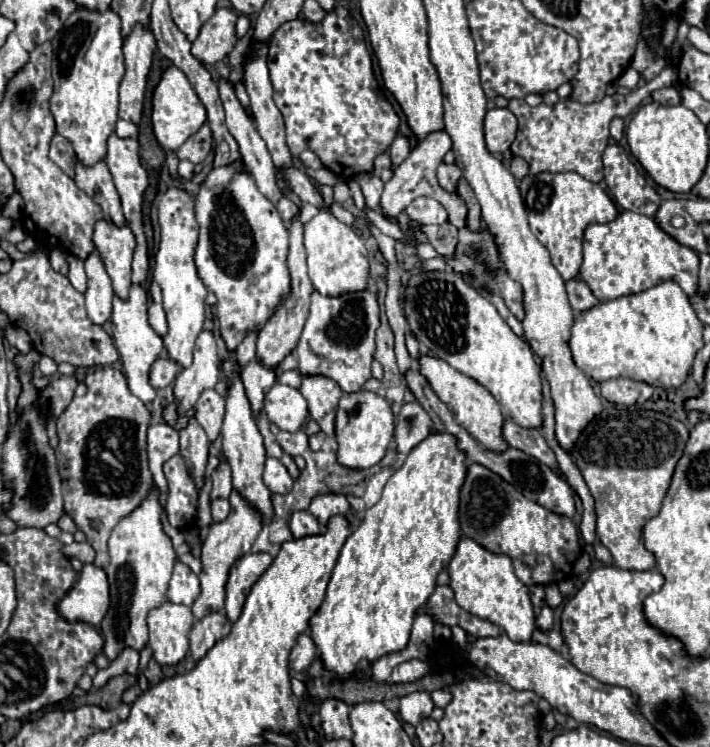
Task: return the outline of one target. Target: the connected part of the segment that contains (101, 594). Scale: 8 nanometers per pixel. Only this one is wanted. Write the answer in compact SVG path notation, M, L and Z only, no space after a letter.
M85 564L81 568L79 580L59 602L59 612L63 618L75 622L87 622L99 626L109 608L109 584L101 568Z

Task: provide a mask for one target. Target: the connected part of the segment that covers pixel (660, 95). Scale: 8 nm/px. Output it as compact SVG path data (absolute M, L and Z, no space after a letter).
M661 88L661 90L655 90L651 94L651 98L663 106L675 106L675 104L681 104L681 98L679 98L679 92L677 88Z

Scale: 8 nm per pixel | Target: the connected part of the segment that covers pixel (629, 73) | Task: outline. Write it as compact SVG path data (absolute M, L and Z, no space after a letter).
M627 68L627 70L617 78L617 84L619 84L619 86L625 86L625 88L629 88L629 90L633 90L633 88L637 86L637 82L639 82L639 72L635 72L633 68Z

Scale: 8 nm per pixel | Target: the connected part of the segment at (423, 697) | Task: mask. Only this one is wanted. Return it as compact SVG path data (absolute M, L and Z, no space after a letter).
M413 692L413 694L407 694L401 698L399 712L405 722L417 726L421 720L431 716L433 708L435 708L435 704L433 704L429 692Z

